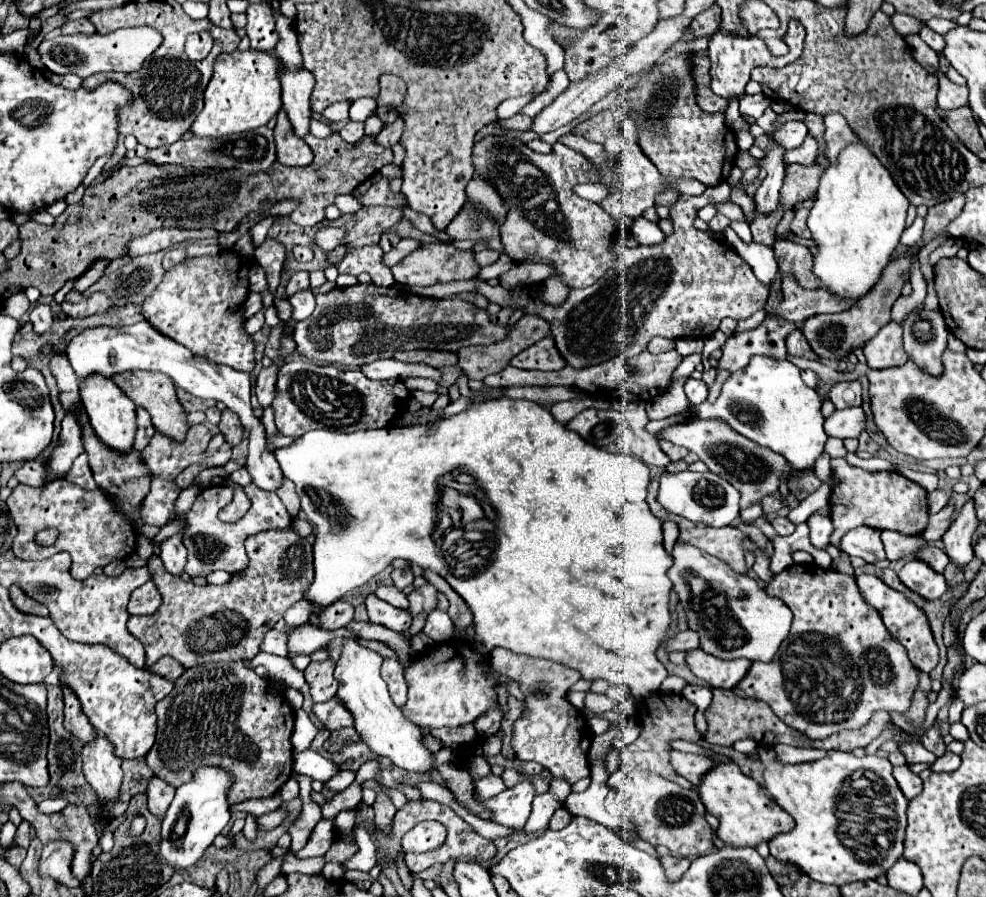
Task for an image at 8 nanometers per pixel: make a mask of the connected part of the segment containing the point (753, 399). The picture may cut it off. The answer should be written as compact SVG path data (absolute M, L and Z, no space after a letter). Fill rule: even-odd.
M754 355L744 371L732 373L714 403L700 403L696 407L688 407L683 414L673 415L662 420L650 420L646 430L657 435L660 429L690 418L720 419L726 421L734 431L744 437L764 445L780 455L796 469L814 467L816 459L824 453L824 443L828 435L824 433L824 417L820 411L820 395L810 389L802 377L800 369L786 359L772 359L766 355ZM748 407L748 411L744 411Z

